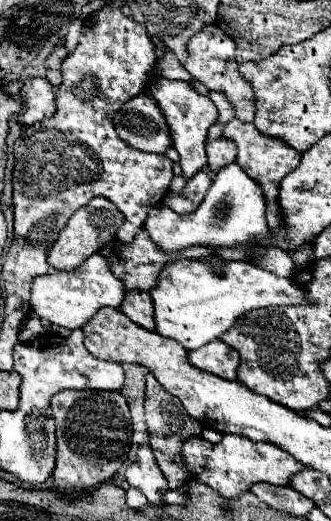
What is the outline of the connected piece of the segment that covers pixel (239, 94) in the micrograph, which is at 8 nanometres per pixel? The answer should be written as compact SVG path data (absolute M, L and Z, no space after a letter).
M210 25L210 27L204 27L200 33L196 33L194 39L188 41L190 57L184 67L194 79L204 83L210 91L226 93L230 103L234 103L236 119L250 123L254 120L254 89L250 87L250 83L246 83L246 79L242 79L238 71L239 64L234 59L234 51L236 51L236 43L220 27Z

